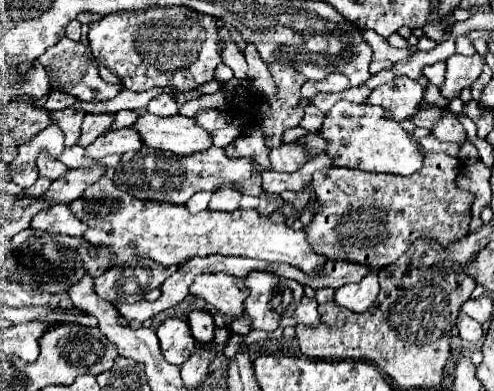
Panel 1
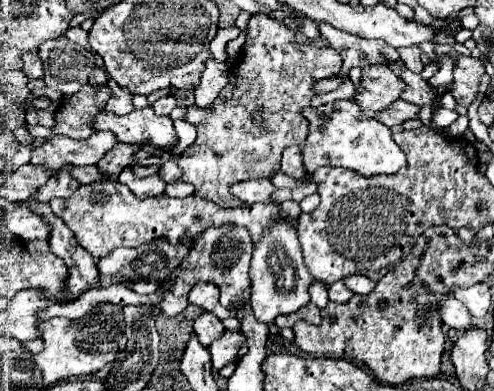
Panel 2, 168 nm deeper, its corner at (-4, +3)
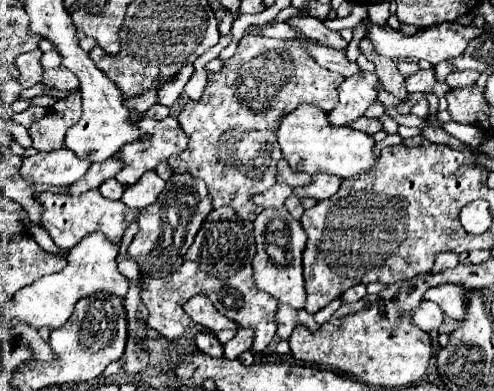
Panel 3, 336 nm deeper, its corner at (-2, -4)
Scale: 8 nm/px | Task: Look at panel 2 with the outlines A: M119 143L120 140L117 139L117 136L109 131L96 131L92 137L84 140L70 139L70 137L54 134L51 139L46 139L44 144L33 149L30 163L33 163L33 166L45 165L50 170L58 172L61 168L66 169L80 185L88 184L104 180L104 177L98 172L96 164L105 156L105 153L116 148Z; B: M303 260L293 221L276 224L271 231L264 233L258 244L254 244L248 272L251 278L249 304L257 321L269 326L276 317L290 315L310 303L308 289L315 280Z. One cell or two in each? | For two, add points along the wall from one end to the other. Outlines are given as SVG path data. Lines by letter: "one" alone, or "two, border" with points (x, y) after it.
A: two, border (95, 165), (65, 163), (61, 167)
B: one

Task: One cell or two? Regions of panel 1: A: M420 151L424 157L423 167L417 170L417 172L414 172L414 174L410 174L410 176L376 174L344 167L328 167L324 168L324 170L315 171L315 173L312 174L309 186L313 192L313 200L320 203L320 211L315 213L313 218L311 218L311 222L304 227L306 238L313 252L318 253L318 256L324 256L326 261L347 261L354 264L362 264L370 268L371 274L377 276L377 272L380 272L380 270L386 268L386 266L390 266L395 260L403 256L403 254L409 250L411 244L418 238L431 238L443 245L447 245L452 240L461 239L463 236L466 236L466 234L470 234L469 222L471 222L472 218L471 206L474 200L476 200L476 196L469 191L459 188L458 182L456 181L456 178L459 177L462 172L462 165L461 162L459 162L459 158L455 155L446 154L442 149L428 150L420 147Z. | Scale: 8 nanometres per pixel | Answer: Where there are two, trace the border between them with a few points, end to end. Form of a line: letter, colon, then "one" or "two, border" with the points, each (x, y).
A: one

